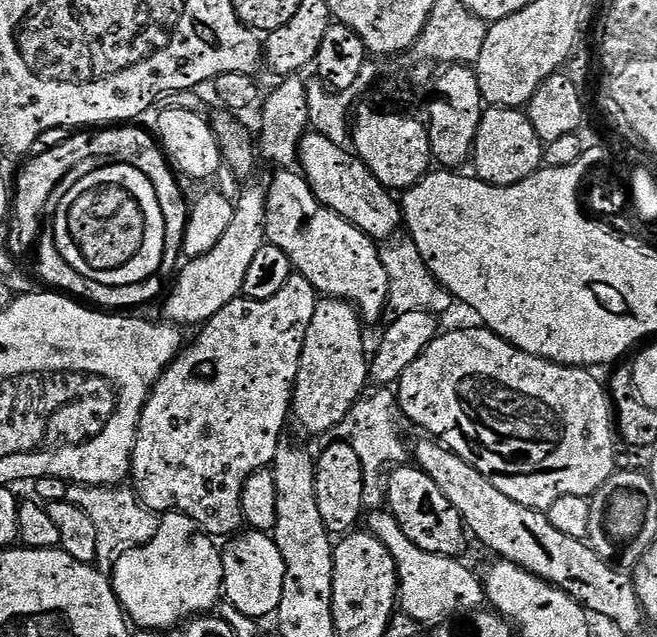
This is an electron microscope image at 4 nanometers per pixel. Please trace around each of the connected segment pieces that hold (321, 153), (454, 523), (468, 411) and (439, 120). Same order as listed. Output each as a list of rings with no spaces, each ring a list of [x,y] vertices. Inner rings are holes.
[[[312,130],[300,139],[298,164],[304,179],[308,181],[320,203],[358,226],[373,240],[383,242],[390,239],[396,231],[401,231],[402,208],[397,197],[395,200],[392,197],[395,195],[382,182],[378,182],[378,178],[374,178],[374,174],[356,153],[345,152],[322,133]]]
[[[397,466],[387,473],[386,508],[392,513],[398,526],[402,526],[402,534],[406,534],[406,538],[410,538],[410,542],[414,542],[414,546],[439,556],[459,557],[461,555],[460,551],[464,548],[464,536],[466,538],[464,520],[458,510],[450,504],[449,499],[442,494],[442,490],[438,490],[438,486],[434,486],[434,478],[427,476],[422,469],[415,466]]]
[[[475,327],[437,335],[422,355],[406,366],[398,381],[398,408],[403,419],[405,416],[425,428],[429,437],[439,440],[522,506],[546,510],[558,498],[591,498],[618,468],[614,409],[605,385],[599,384],[587,367],[573,368],[526,354],[488,328]]]
[[[466,64],[445,67],[435,81],[435,90],[440,97],[429,106],[428,116],[426,115],[432,158],[437,165],[456,170],[461,167],[459,164],[469,163],[472,147],[476,145],[480,119],[483,118],[486,107],[478,86],[475,67]]]

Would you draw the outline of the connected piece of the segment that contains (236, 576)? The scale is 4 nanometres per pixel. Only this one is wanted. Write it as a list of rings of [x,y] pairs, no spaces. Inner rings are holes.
[[[245,531],[223,545],[225,601],[229,600],[244,616],[260,620],[263,616],[275,617],[282,602],[282,586],[286,578],[286,562],[282,562],[282,550],[275,539],[266,532]]]

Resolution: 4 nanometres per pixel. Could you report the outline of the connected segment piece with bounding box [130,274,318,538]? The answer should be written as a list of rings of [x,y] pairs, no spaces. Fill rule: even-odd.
[[[293,274],[274,294],[265,300],[249,300],[237,298],[231,300],[218,314],[214,314],[199,329],[200,337],[192,345],[185,347],[180,355],[168,365],[168,368],[157,378],[152,391],[148,393],[148,401],[140,415],[140,425],[136,435],[136,445],[132,451],[131,479],[136,479],[134,491],[140,498],[140,503],[145,508],[157,514],[169,512],[181,512],[189,516],[195,524],[199,524],[209,536],[213,538],[232,538],[245,527],[244,511],[242,510],[242,490],[246,482],[255,472],[267,469],[275,461],[276,453],[282,447],[280,435],[284,432],[284,423],[290,420],[290,409],[292,406],[292,389],[298,378],[298,366],[302,358],[302,350],[306,342],[306,334],[310,330],[310,322],[316,313],[318,293],[314,285],[305,276]]]

